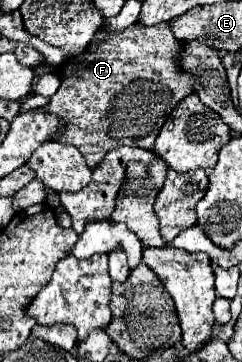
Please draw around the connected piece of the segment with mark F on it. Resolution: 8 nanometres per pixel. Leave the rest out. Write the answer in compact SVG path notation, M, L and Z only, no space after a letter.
M135 23L119 33L107 35L101 35L101 31L97 31L85 53L81 53L79 57L71 57L57 67L61 85L49 99L49 103L45 107L37 107L37 111L47 111L63 121L61 131L57 131L53 139L75 145L85 157L89 169L95 169L109 151L123 145L153 149L153 141L175 105L195 91L195 75L183 71L181 67L183 49L185 45L173 37L167 23L157 23L151 27Z

